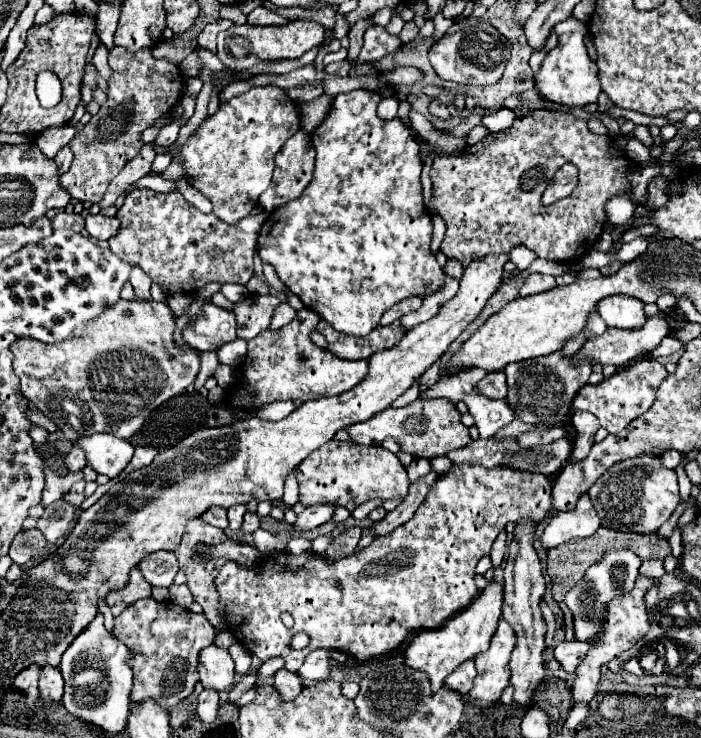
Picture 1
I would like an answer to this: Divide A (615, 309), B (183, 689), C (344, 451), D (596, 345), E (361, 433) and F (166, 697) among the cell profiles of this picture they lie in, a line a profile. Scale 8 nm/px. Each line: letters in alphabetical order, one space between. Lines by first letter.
A
B F
C
D
E

